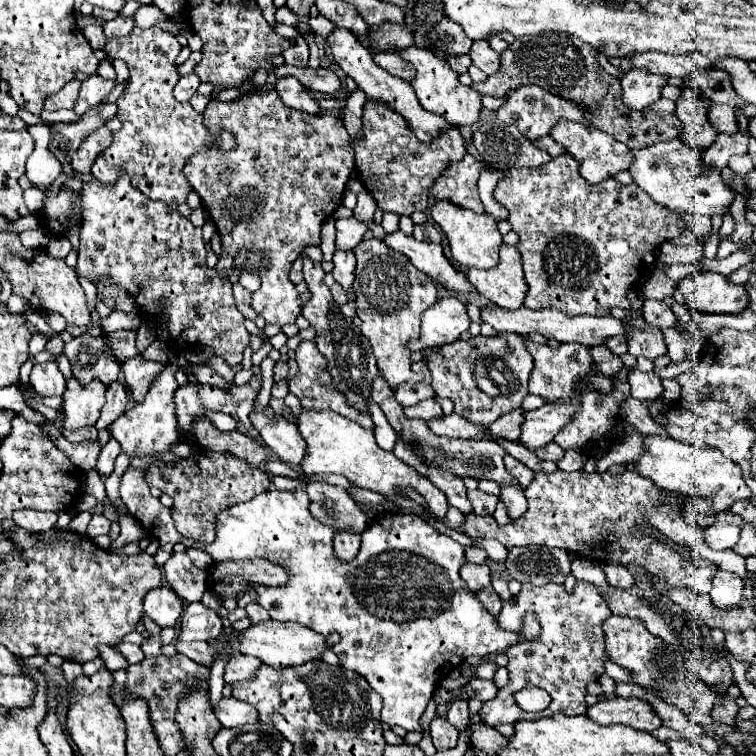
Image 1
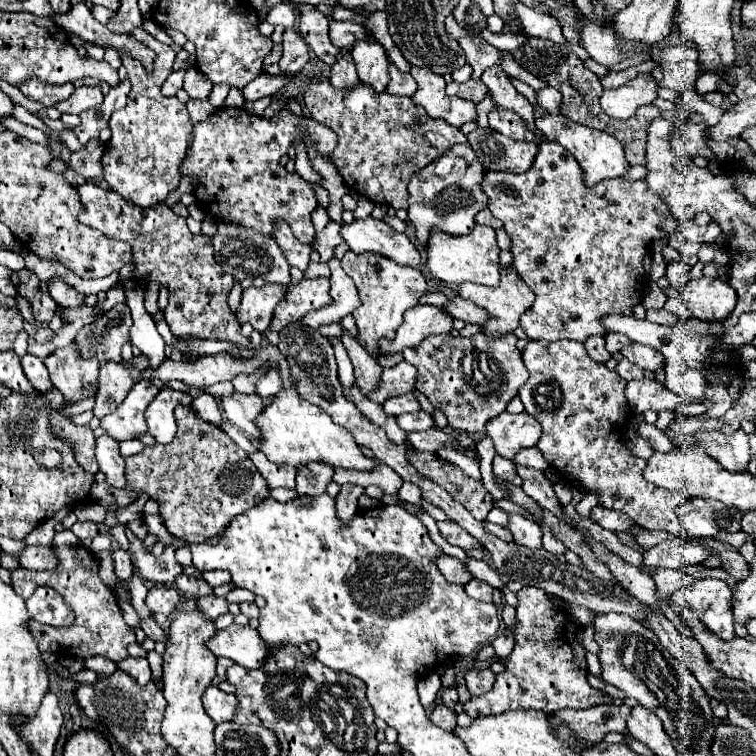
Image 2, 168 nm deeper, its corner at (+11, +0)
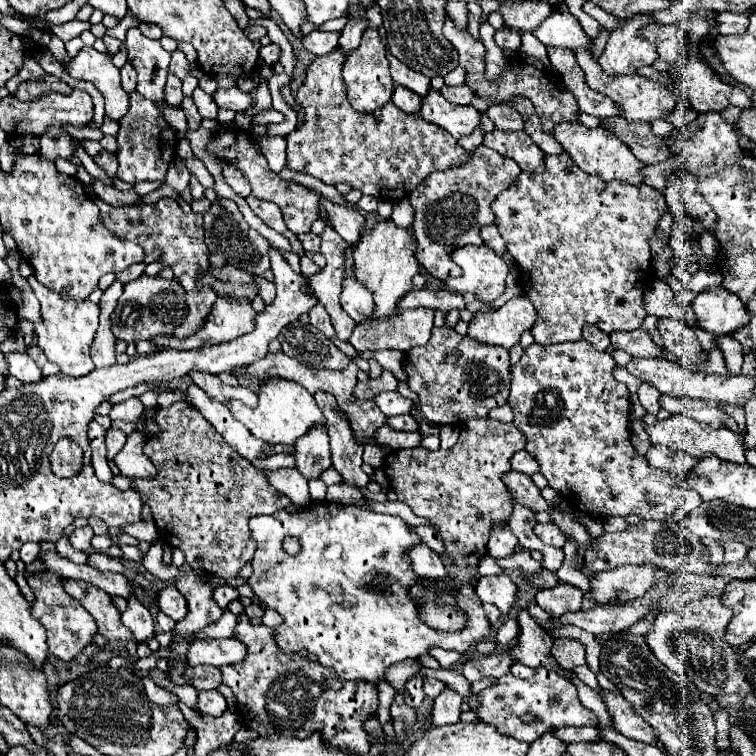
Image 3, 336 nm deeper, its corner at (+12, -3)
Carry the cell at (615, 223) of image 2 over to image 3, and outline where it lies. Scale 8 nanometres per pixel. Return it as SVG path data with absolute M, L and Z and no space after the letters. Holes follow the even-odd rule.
M564 152L560 156L546 156L546 168L540 174L534 172L522 172L520 178L512 184L512 188L506 188L494 202L492 202L492 210L496 212L496 220L498 220L498 230L502 234L502 238L506 240L506 250L514 256L518 268L520 268L520 282L524 288L526 298L532 302L532 306L536 308L536 324L532 328L532 336L536 340L536 344L558 344L558 342L568 342L568 340L580 340L582 338L582 328L586 324L596 324L600 330L604 330L606 334L614 332L614 330L636 330L640 328L642 320L646 318L646 310L644 310L644 286L646 286L646 278L650 276L650 246L648 246L648 236L654 234L658 220L662 218L662 214L666 212L666 200L664 196L654 190L652 186L646 184L626 184L626 182L604 182L600 180L600 176L592 176L582 172L574 160Z

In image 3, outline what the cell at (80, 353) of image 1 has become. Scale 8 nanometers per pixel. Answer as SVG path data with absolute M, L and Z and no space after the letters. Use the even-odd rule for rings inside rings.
M138 276L136 280L124 284L124 294L112 314L112 332L118 340L138 342L148 340L158 334L172 334L174 328L188 314L184 288L176 280L164 280L160 276Z

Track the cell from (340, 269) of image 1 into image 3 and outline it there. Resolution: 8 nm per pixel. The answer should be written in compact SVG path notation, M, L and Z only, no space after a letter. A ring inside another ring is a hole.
M346 278L344 280L340 304L342 304L344 312L354 322L360 324L360 322L370 322L372 320L372 312L374 312L372 292L362 288L362 284L358 280L354 280L354 278Z

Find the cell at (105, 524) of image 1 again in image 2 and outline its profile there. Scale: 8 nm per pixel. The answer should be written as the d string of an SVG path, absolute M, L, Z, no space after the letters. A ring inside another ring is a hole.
M77 521L73 527L71 527L71 531L77 535L77 539L79 541L83 541L83 539L93 539L97 533L99 533L99 529L97 529L97 525L93 523L93 521Z

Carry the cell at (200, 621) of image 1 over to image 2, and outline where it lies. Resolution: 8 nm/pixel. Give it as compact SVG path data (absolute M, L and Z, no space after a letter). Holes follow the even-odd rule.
M207 595L207 597L201 597L197 599L197 605L199 605L199 613L209 619L209 621L215 621L217 617L229 613L227 609L227 601L223 597L215 597L215 595Z

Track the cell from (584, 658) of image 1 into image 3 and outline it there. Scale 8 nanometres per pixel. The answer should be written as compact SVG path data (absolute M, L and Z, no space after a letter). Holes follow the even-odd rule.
M538 668L536 674L528 680L520 680L514 676L502 676L494 686L478 692L480 708L476 710L478 720L494 724L494 728L500 728L506 736L512 736L516 740L532 742L546 734L550 728L562 728L562 726L598 726L598 718L594 712L582 706L578 698L578 690L574 684L546 668ZM534 714L538 720L532 724L524 724L520 716Z

